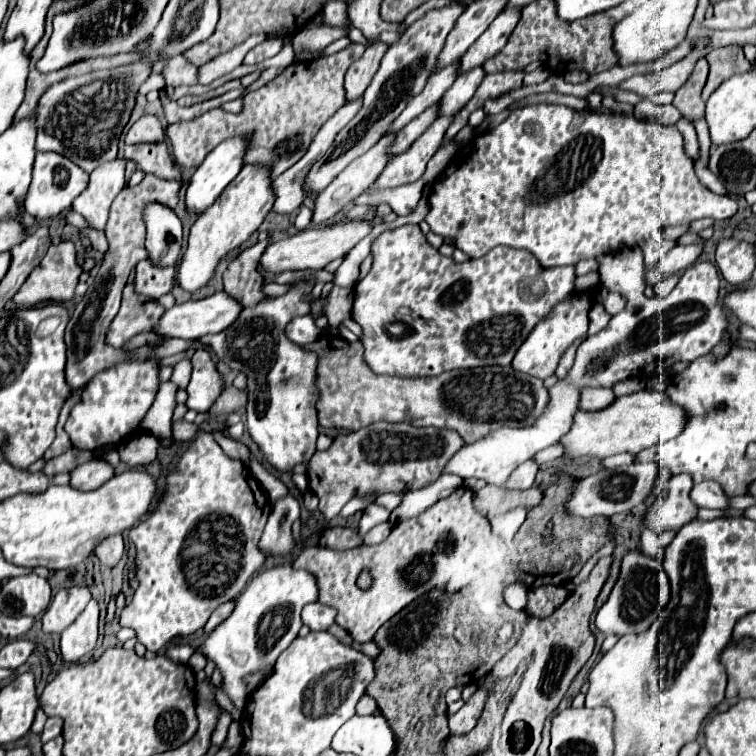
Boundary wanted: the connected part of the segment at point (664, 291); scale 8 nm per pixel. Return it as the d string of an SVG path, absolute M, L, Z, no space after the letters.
M676 273L676 275L672 275L672 277L668 277L668 279L660 281L660 283L656 283L656 287L654 287L654 293L656 293L656 295L660 295L660 297L668 295L668 293L674 289L674 285L678 283L678 279L680 279L680 273Z

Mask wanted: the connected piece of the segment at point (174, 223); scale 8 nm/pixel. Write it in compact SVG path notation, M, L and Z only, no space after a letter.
M152 203L144 209L144 221L146 221L146 231L148 231L146 235L148 259L160 267L174 267L182 253L182 221L172 209L162 207L158 203Z

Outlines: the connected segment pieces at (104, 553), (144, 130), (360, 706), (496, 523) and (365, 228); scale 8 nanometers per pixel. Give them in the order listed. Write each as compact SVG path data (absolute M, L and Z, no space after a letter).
M114 535L114 537L104 539L96 547L94 553L98 555L102 565L108 565L110 569L114 569L118 565L118 561L122 559L122 555L124 555L124 539L122 539L122 535Z
M142 115L128 131L126 143L144 143L144 141L162 141L164 139L164 129L162 123L156 115Z
M364 694L356 705L355 712L359 716L367 715L370 711L377 709L376 701L367 694Z
M518 507L518 509L514 509L514 511L508 511L508 513L502 515L502 517L496 517L496 519L492 521L492 531L494 531L494 535L502 537L504 541L510 541L510 539L518 533L520 525L524 523L526 513L528 513L526 509Z
M348 219L346 223L340 225L326 225L326 227L310 227L306 231L300 231L288 239L274 241L266 247L260 259L260 267L264 271L272 273L282 273L282 271L292 271L292 269L318 269L326 267L330 261L344 257L360 239L364 239L372 231L372 221L366 219Z

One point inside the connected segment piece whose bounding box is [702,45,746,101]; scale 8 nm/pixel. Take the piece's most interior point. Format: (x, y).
(726, 61)

